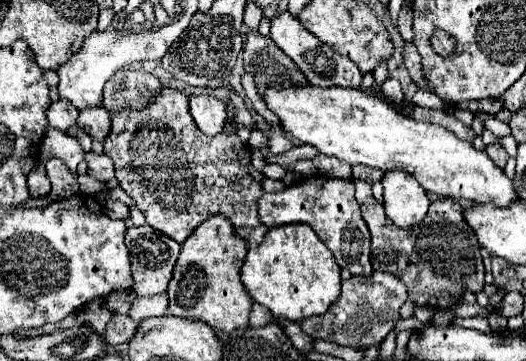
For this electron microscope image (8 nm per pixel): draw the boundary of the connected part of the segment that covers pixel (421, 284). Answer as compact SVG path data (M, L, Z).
M354 180L354 186L356 200L362 208L362 218L366 220L372 234L372 268L398 276L406 284L408 298L416 306L448 310L462 300L464 290L474 294L482 292L484 264L480 246L476 242L468 242L476 240L476 234L464 222L464 216L460 214L462 206L456 200L434 200L422 224L402 230L386 218L382 204L372 196L370 184L366 180Z

